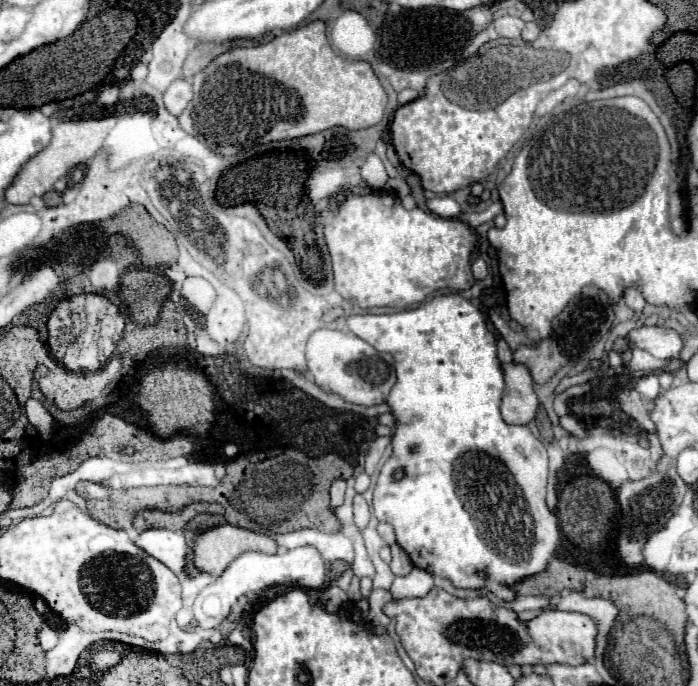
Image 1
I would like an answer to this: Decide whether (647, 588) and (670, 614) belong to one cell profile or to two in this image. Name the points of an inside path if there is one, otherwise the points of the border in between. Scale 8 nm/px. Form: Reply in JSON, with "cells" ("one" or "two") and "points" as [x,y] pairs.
{"cells":"one","points":[[659,603]]}

